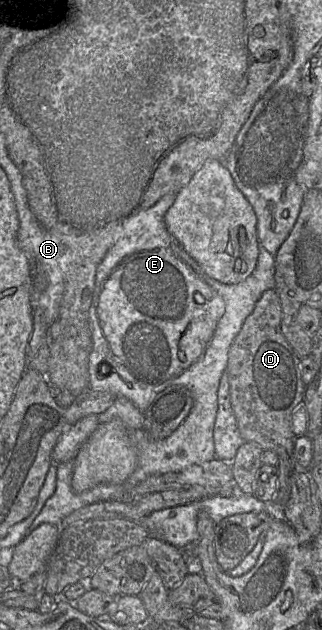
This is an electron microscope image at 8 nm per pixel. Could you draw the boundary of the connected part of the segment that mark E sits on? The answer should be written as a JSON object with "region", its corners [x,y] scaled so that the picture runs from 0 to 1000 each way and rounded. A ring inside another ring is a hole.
{"region":[[[525,306],[509,310],[481,325],[460,332],[425,332],[410,337],[401,343],[376,348],[382,365],[394,365],[388,373],[373,378],[335,398],[314,417],[301,425],[298,443],[295,443],[295,459],[289,465],[286,483],[276,492],[280,514],[286,524],[286,540],[289,552],[280,562],[276,571],[276,594],[280,594],[280,616],[304,622],[335,622],[363,630],[388,630],[401,633],[419,646],[450,657],[457,648],[481,633],[481,630],[503,622],[509,617],[531,611],[562,611],[584,616],[599,629],[602,641],[599,646],[568,668],[568,671],[519,695],[506,698],[475,698],[466,695],[460,687],[447,681],[404,683],[404,695],[410,705],[422,714],[429,733],[419,748],[404,754],[394,763],[382,768],[351,770],[351,768],[311,768],[255,783],[233,783],[224,775],[224,757],[230,748],[230,730],[214,730],[177,738],[177,759],[174,759],[174,776],[158,789],[140,797],[127,813],[106,824],[99,832],[87,840],[87,846],[134,830],[155,830],[171,835],[189,837],[189,832],[202,821],[220,816],[227,811],[248,808],[261,803],[283,800],[320,797],[320,795],[351,795],[379,792],[382,787],[419,773],[429,767],[447,763],[463,756],[481,752],[509,752],[528,749],[556,749],[593,738],[621,738],[646,733],[668,727],[668,708],[665,708],[665,678],[674,662],[677,651],[677,616],[689,594],[705,586],[708,563],[714,551],[742,530],[761,506],[786,495],[798,478],[807,475],[814,467],[845,457],[857,457],[854,446],[854,406],[839,403],[811,387],[804,397],[801,414],[792,429],[783,435],[761,444],[739,451],[699,451],[686,449],[668,443],[649,440],[621,424],[621,421],[571,397],[565,389],[553,381],[525,368],[512,356],[512,340],[534,327],[547,316],[547,306]],[[323,573],[326,581],[311,592],[311,575]]]}

